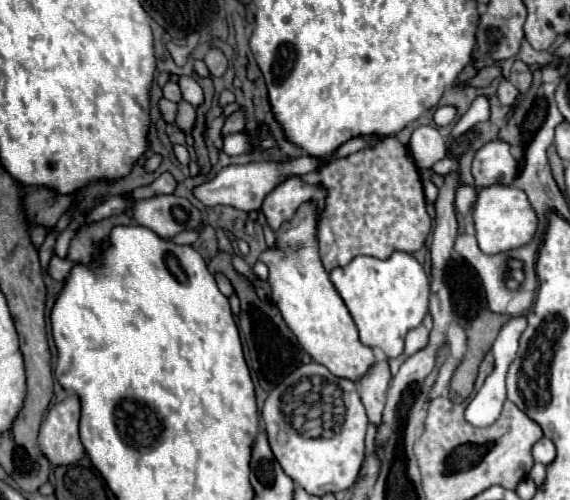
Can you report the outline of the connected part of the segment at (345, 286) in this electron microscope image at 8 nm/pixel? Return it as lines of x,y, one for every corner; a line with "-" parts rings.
394,252
388,260
356,256
348,266
332,270
330,280
348,306
362,344
384,350
388,358
400,356
404,352
406,334
420,326
428,312
430,280
422,264
406,252

